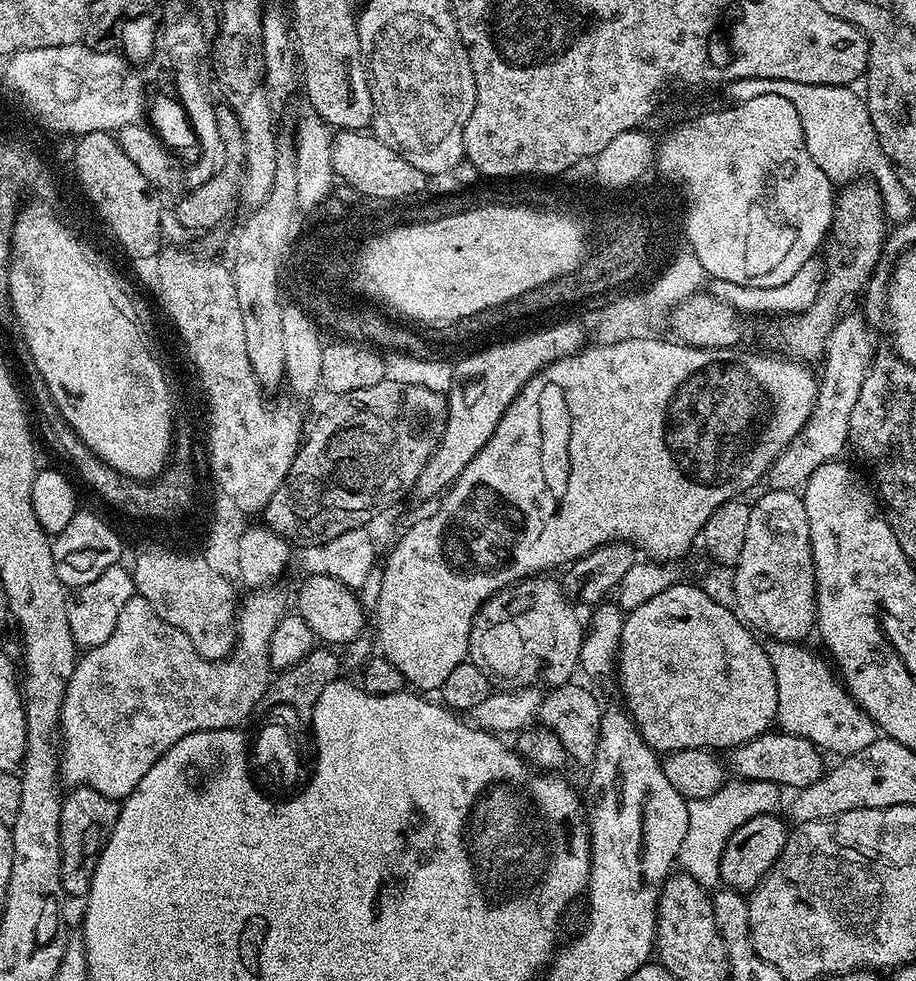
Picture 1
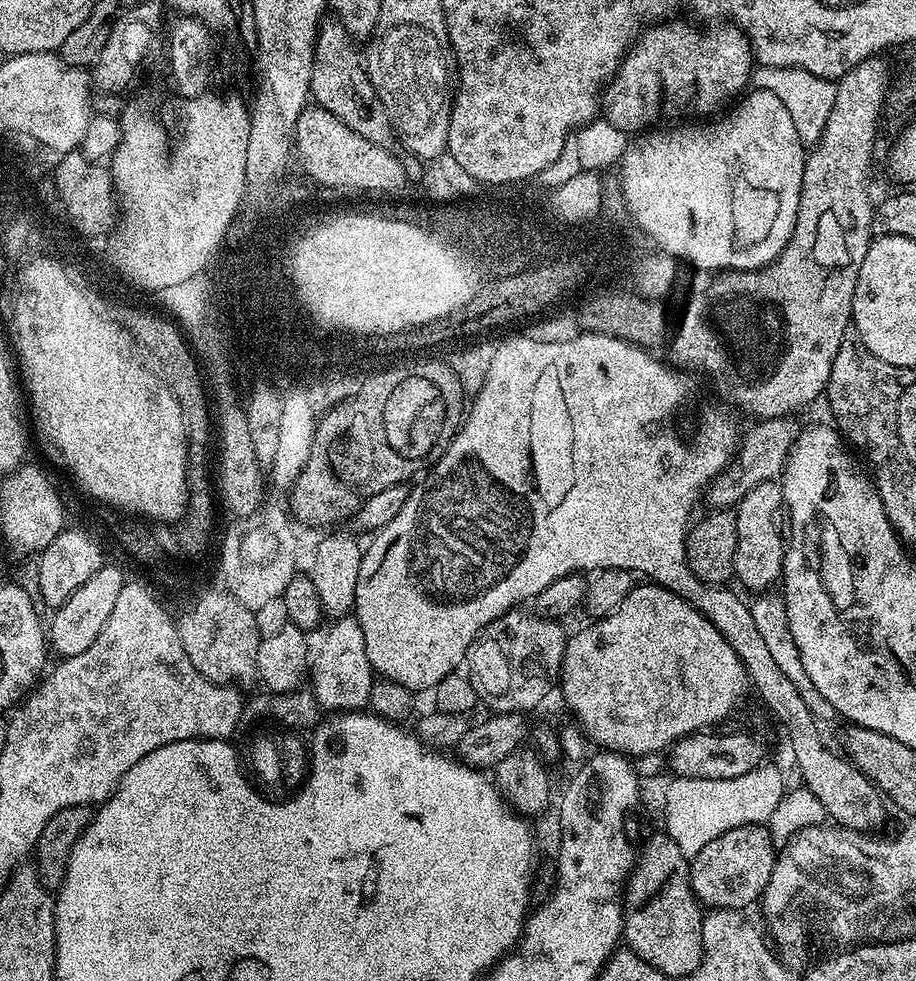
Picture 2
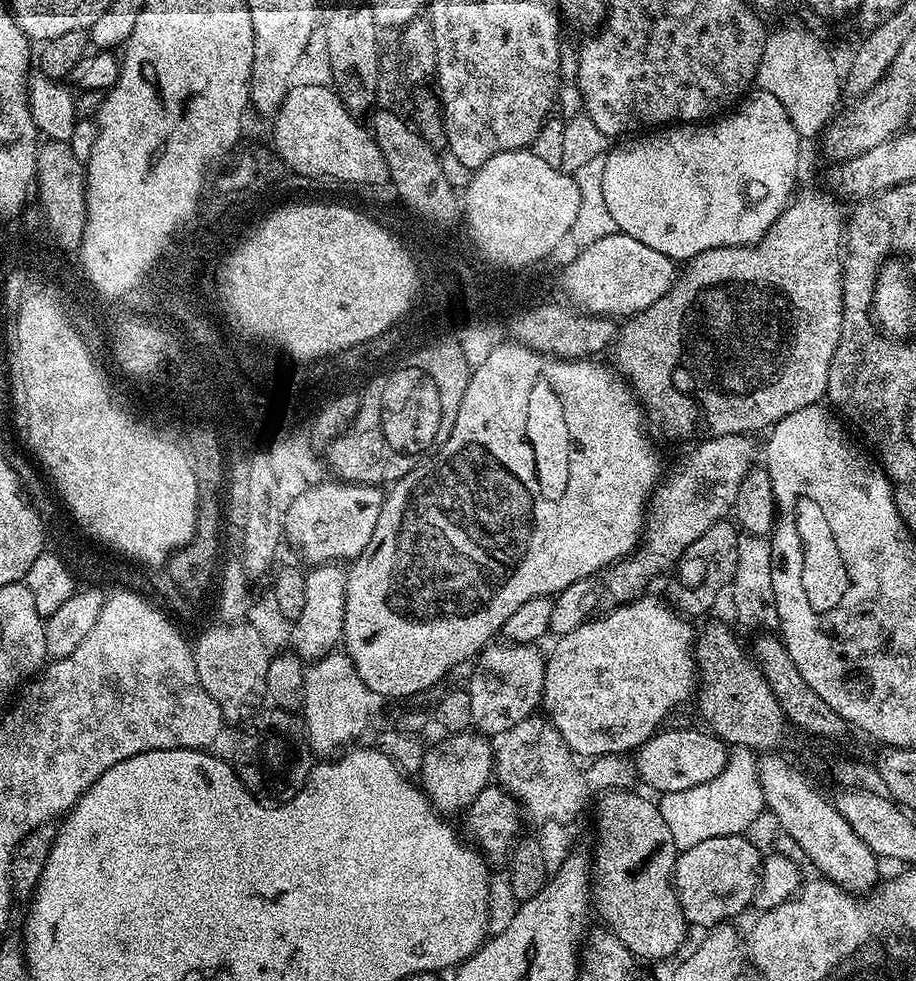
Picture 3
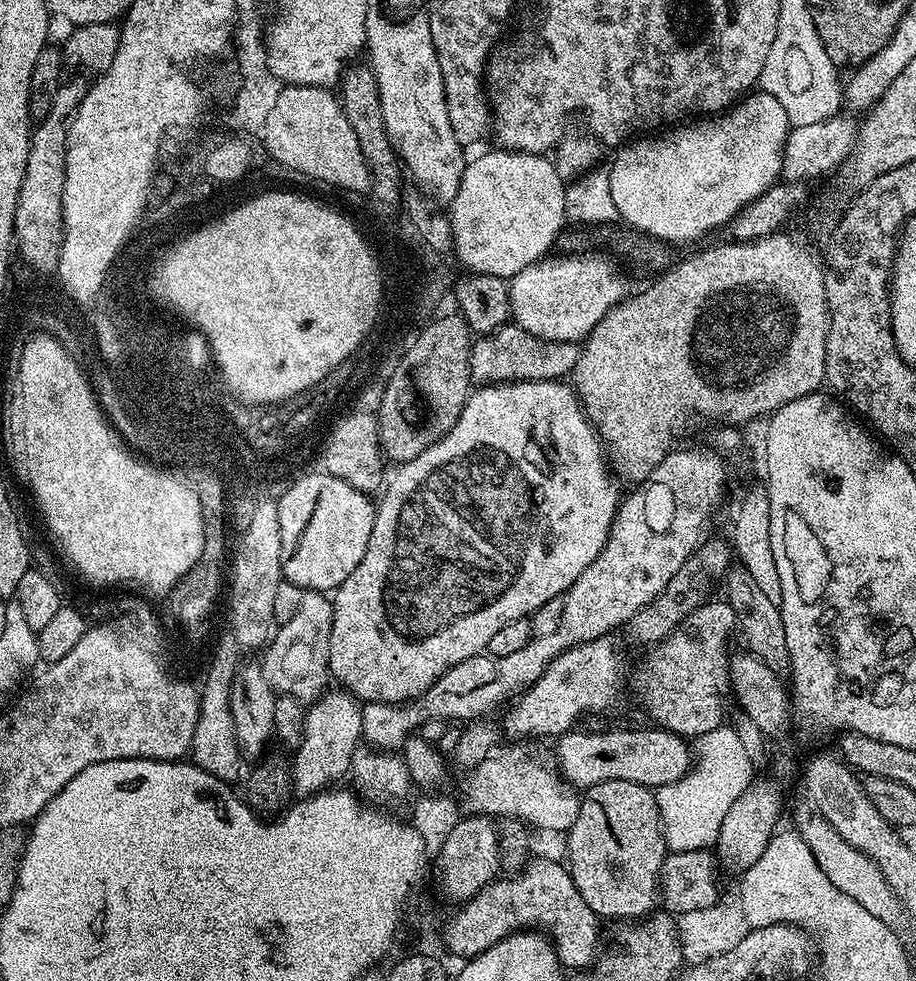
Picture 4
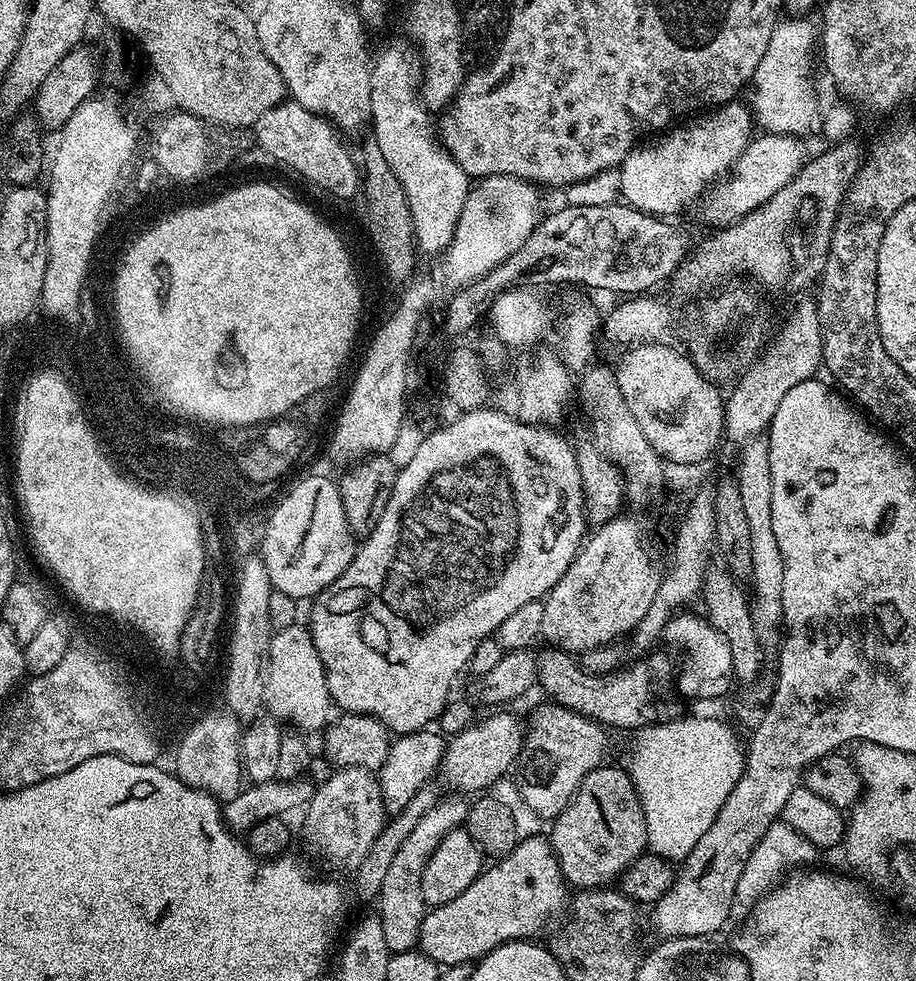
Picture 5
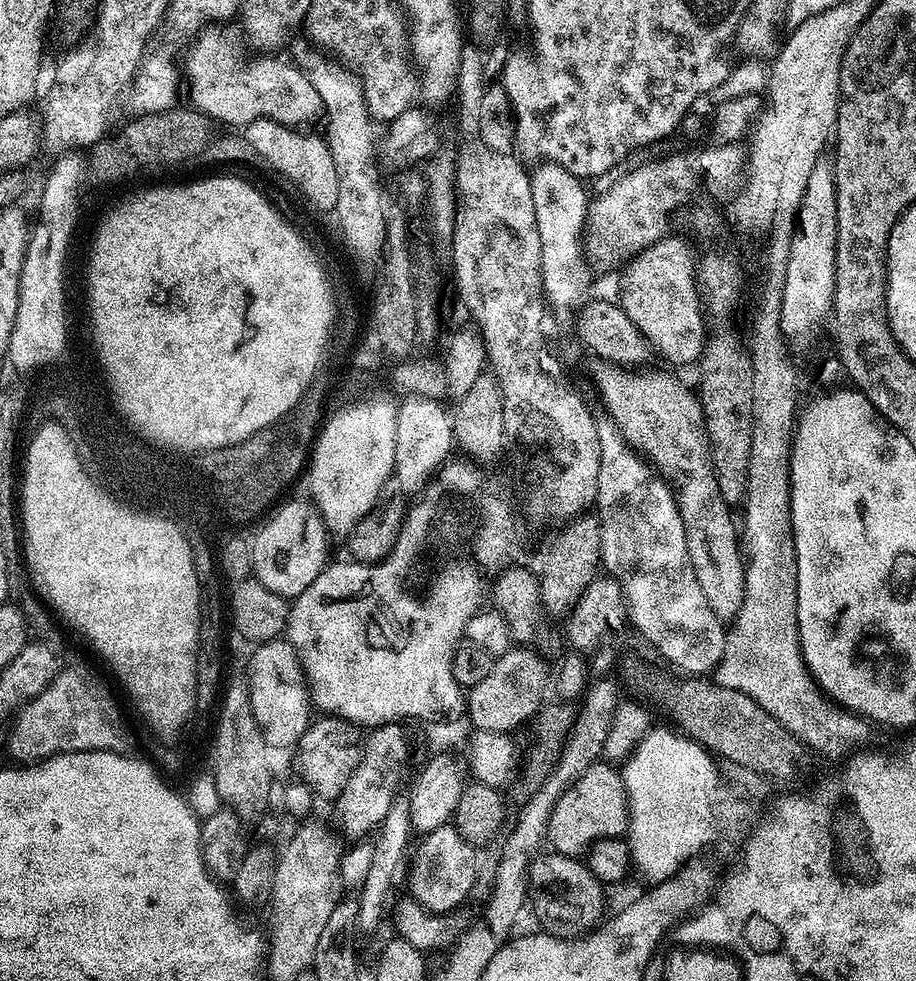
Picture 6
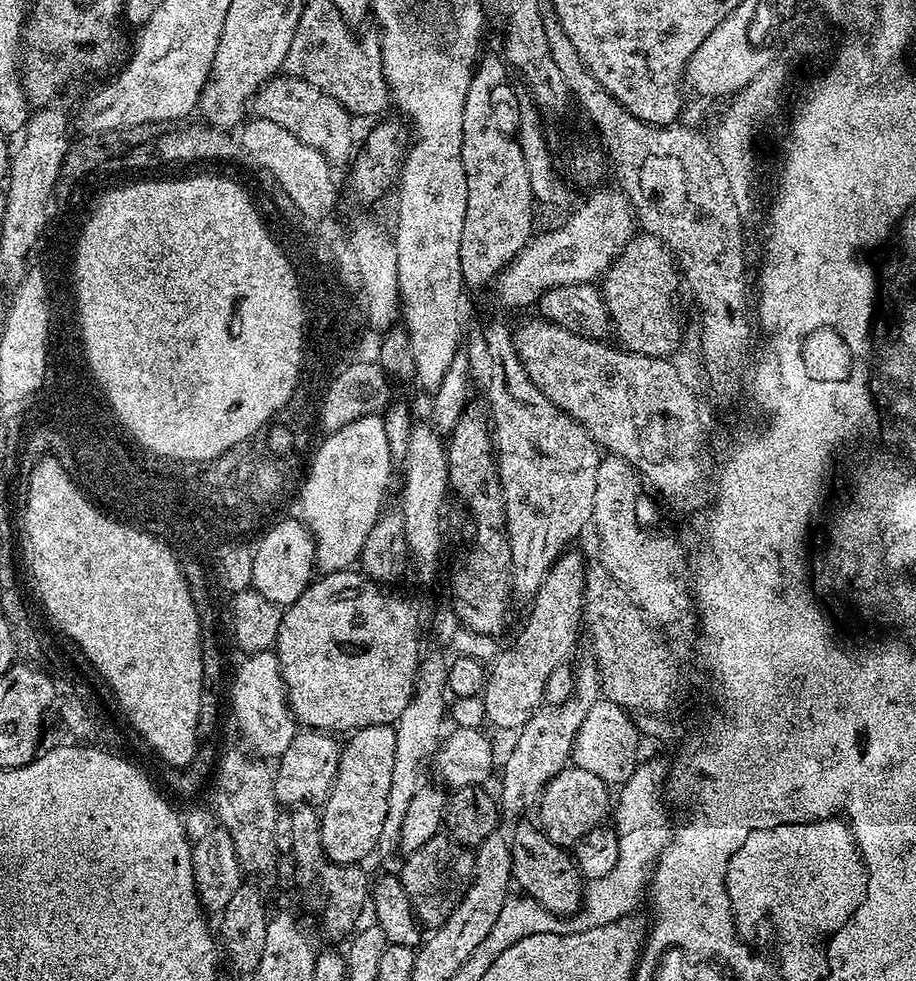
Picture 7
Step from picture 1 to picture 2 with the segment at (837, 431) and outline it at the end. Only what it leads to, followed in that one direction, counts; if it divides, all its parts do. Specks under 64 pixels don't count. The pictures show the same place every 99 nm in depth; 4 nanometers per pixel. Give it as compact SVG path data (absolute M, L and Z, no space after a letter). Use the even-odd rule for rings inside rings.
M795 419L762 420L753 423L753 428L743 433L738 444L738 458L733 459L724 471L713 478L706 489L706 500L716 510L728 510L739 504L740 499L754 486L767 480L776 480L784 471L784 462L798 435Z

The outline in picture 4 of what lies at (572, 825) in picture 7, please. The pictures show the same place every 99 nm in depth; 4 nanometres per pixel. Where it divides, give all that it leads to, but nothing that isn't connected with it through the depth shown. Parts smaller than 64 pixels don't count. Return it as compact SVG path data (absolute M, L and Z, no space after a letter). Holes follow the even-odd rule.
M625 779L605 780L602 783L593 784L592 787L585 791L581 799L578 818L575 819L574 826L569 829L566 839L568 839L568 869L574 878L574 884L578 887L579 893L590 910L594 910L596 916L603 919L607 918L630 918L629 920L638 920L655 911L660 895L660 871L664 857L670 851L669 841L666 839L666 829L664 823L660 821L660 811L656 805L655 791L651 788L644 787L640 783L626 782Z

